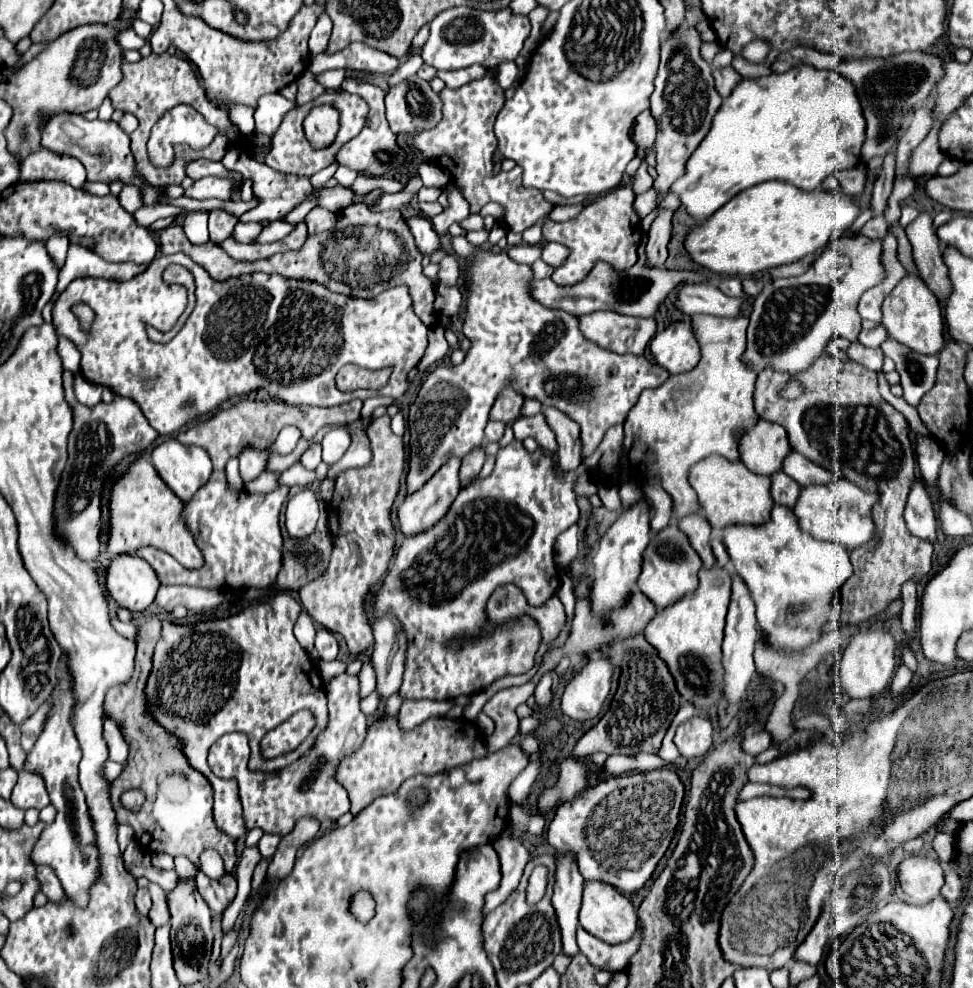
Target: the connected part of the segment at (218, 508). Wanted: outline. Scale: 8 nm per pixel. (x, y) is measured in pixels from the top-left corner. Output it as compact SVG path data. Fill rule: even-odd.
M213 472L211 480L195 492L195 496L183 508L183 524L193 532L195 544L203 552L205 564L201 570L185 570L175 558L157 548L139 548L137 556L147 560L161 584L187 584L193 588L235 588L249 586L267 588L275 582L281 570L281 530L279 512L287 498L289 488L281 486L265 496L249 494L243 490L229 490L225 472ZM199 586L199 587L195 587Z

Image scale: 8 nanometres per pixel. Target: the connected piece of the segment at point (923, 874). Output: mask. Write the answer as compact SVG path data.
M909 856L897 866L897 894L913 906L923 906L939 896L943 886L943 870L937 860L923 856Z

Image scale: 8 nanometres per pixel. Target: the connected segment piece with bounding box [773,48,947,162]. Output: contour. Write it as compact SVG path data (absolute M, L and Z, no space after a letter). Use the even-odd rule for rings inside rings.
M795 48L787 54L783 52L773 68L775 72L789 72L795 66L807 64L817 70L837 70L841 76L845 76L857 88L857 96L863 108L863 118L867 122L867 138L861 148L861 156L867 162L875 156L885 158L895 150L903 130L903 118L929 98L931 88L935 88L935 80L943 76L941 74L943 60L947 60L943 54L903 52L899 56L857 58L857 60L841 60L839 64L835 64L833 54L817 52L813 48Z

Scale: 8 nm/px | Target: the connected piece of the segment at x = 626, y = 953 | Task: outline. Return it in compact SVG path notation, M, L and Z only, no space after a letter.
M579 926L576 939L581 952L589 958L589 962L595 968L601 968L601 970L623 970L625 964L627 964L627 960L631 958L631 954L639 946L639 932L629 942L623 942L623 944L607 944L607 942L601 942L595 936L587 934Z

